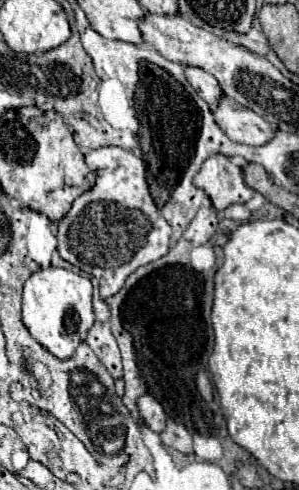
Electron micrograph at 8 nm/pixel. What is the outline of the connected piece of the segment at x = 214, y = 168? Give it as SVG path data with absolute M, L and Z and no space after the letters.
M227 155L209 157L193 183L207 191L217 211L223 211L231 203L247 203L255 195L243 179L243 167L235 165Z

